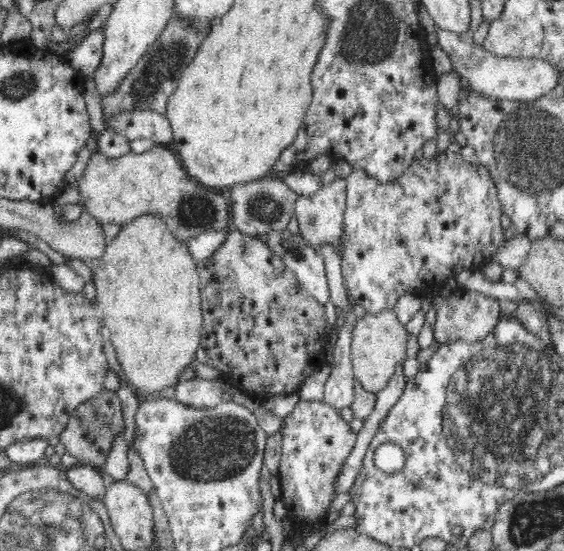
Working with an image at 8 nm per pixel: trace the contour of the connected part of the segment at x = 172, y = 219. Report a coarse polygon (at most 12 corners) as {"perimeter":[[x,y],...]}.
{"perimeter":[[163,145],[90,155],[80,204],[97,222],[160,215],[188,241],[230,227],[221,190]]}

